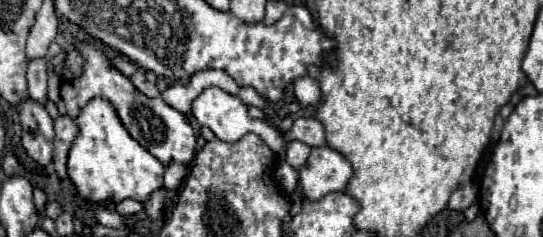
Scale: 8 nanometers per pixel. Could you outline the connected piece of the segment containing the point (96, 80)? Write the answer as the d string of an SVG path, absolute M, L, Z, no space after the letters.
M91 40L75 42L75 50L85 60L83 70L79 76L75 76L71 80L61 80L61 88L59 88L61 98L67 106L67 114L71 118L77 118L81 108L87 106L89 100L105 98L115 108L121 124L127 128L131 138L135 138L145 150L149 150L157 160L161 160L161 164L165 164L165 166L169 162L189 164L193 160L195 132L193 132L189 120L181 112L167 106L161 98L147 98L145 94L141 94L125 74L121 74L117 68L111 66L111 60L105 56L105 52L101 50L101 46L95 40L93 42Z

